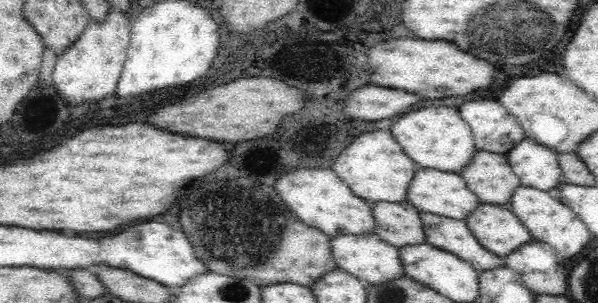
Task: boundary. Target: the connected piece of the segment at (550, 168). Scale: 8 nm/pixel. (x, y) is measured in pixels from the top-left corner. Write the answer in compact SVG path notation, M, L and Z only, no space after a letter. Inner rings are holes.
M521 139L506 156L520 185L551 192L562 183L558 155L535 140Z

